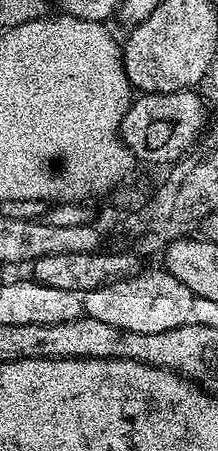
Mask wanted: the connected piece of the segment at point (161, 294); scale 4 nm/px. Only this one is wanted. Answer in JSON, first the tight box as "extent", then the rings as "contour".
{"extent":[84,268,194,335],"contour":[[[165,268],[145,269],[118,281],[109,281],[84,294],[85,316],[100,319],[100,323],[109,323],[124,331],[140,331],[144,335],[156,335],[191,324],[194,293]]]}

